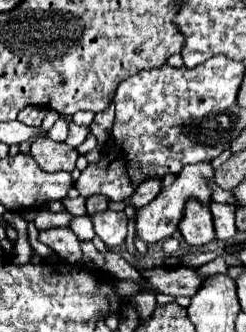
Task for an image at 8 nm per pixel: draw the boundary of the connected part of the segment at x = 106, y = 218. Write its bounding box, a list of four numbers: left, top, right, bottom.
[91,206,137,247]

